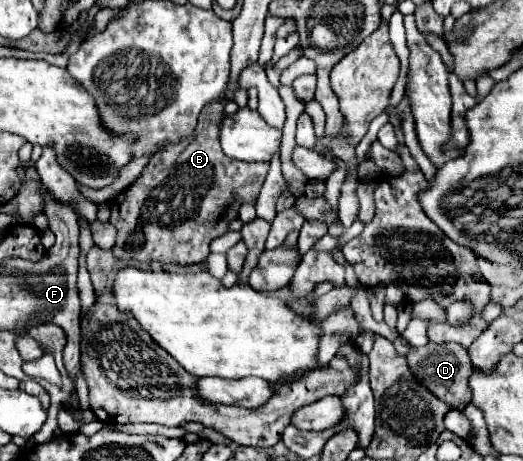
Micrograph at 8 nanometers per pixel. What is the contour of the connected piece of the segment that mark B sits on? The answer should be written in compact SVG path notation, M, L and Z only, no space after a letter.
M208 103L204 109L202 109L202 115L198 119L198 127L194 131L194 135L190 139L186 139L186 143L178 143L174 147L166 147L166 151L160 151L158 155L154 155L150 159L150 163L144 167L144 171L140 173L140 177L136 179L136 183L132 183L128 189L124 189L118 197L114 197L110 201L110 209L112 209L112 217L110 217L110 223L118 229L118 241L116 245L112 247L112 253L118 257L118 259L136 259L136 261L144 261L144 263L150 263L152 259L154 261L160 261L160 263L182 263L182 265L188 265L188 263L200 263L206 259L208 255L208 245L212 239L228 233L228 225L238 219L238 211L242 207L242 203L254 203L258 193L260 193L260 187L266 179L266 173L268 173L268 163L246 163L246 161L236 161L236 159L230 159L222 153L220 149L220 143L218 143L218 123L224 115L224 107L222 103Z

